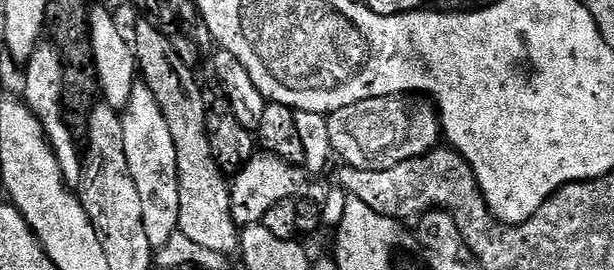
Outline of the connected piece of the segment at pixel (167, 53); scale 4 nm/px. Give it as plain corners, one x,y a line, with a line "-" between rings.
141,17
133,29
133,52
140,76
150,89
166,119
166,123
173,137
176,149
177,181
178,181
178,219
177,226
185,235
193,235
195,245
205,247
208,251
223,249
228,243
236,244
239,231
233,222
233,215
229,211
229,188
226,176
217,166
210,153
210,139
208,134
209,111
205,109
205,97
197,83
196,77
185,63
185,59
175,53
171,43
153,23

